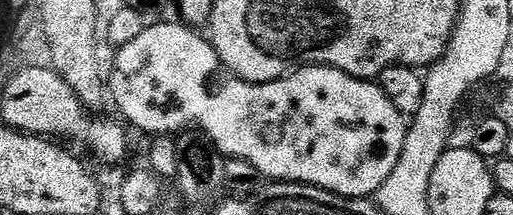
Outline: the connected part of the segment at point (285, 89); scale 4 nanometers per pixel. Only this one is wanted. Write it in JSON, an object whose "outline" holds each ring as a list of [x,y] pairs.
{"outline":[[[185,23],[179,24],[179,26],[178,37],[158,37],[162,33],[161,27],[151,24],[142,32],[141,37],[132,39],[132,43],[121,46],[115,52],[118,54],[114,57],[114,70],[111,71],[110,77],[108,73],[108,89],[110,85],[110,93],[114,96],[115,107],[123,113],[121,116],[131,126],[134,124],[140,132],[150,133],[149,135],[177,135],[197,127],[208,135],[208,139],[212,139],[212,143],[222,152],[223,157],[235,157],[252,163],[252,167],[256,167],[256,171],[271,182],[294,181],[298,185],[314,185],[317,189],[323,189],[341,197],[373,198],[384,183],[384,179],[388,179],[388,175],[392,175],[392,167],[396,167],[396,163],[400,159],[400,151],[404,151],[408,121],[403,113],[396,111],[396,107],[392,107],[388,95],[384,95],[382,88],[373,80],[353,77],[339,69],[330,69],[326,65],[308,65],[301,69],[295,69],[293,73],[286,74],[279,81],[253,85],[240,80],[226,69],[226,64],[222,62],[213,45],[203,34],[202,37],[198,34],[201,32],[195,31]]]}

